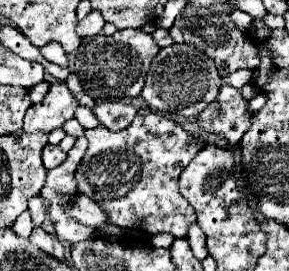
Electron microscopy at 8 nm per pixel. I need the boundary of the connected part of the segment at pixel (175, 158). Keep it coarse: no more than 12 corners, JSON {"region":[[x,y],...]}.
{"region":[[142,107],[86,131],[80,193],[122,229],[188,235],[178,177],[206,147]]}

